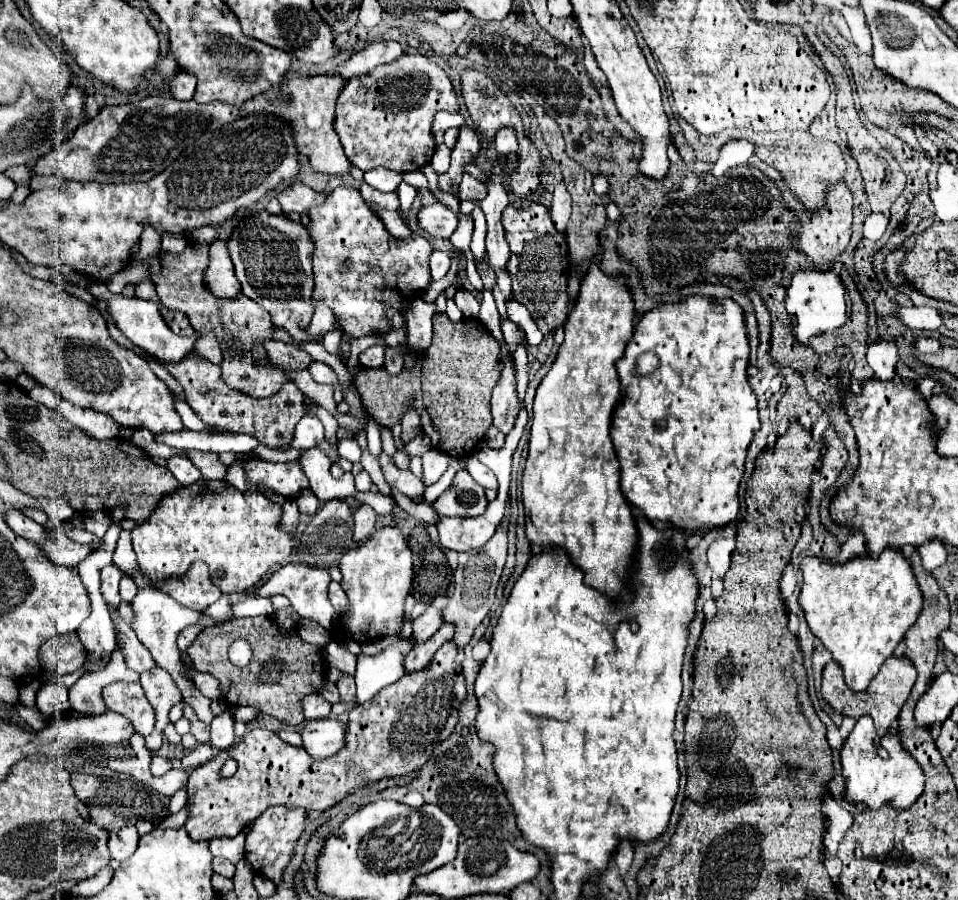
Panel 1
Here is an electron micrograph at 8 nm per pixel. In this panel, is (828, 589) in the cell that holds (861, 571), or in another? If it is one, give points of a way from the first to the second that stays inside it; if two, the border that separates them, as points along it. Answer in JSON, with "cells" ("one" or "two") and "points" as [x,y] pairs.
{"cells":"one","points":[[842,576]]}

